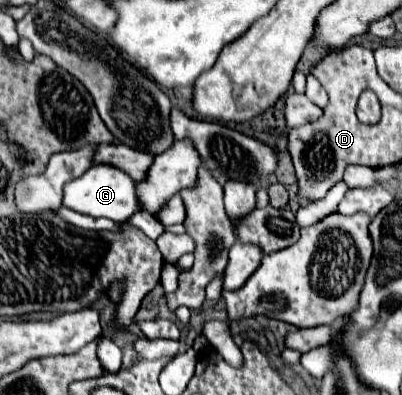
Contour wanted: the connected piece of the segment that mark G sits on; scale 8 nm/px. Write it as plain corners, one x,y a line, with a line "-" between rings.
107,164
91,166
83,176
79,176
73,182
67,182
63,188
63,202
67,208
75,212
81,212
93,218
105,216
117,222
129,218
139,210
139,202
135,196
135,182
123,170
117,170
115,166
107,166

